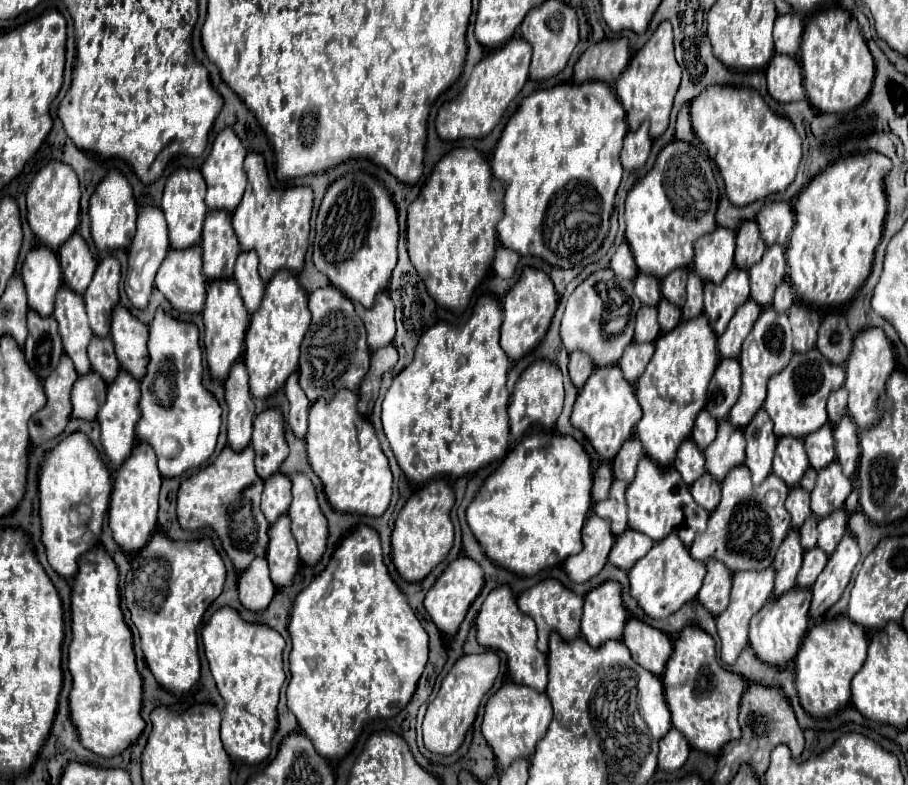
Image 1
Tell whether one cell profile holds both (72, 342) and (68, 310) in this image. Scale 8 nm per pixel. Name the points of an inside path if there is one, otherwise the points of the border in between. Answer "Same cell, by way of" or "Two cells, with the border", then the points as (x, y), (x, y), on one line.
Same cell, by way of (74, 340)

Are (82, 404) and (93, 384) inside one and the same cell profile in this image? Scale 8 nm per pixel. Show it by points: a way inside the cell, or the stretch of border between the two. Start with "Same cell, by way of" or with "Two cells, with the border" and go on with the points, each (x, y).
Same cell, by way of (82, 392)

